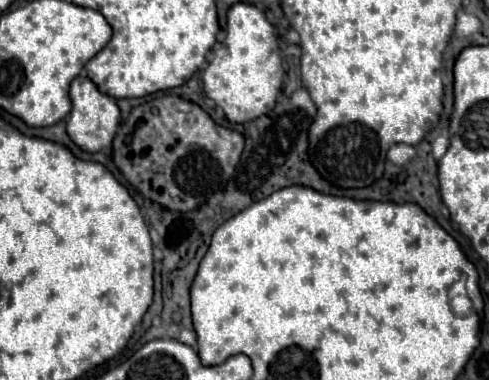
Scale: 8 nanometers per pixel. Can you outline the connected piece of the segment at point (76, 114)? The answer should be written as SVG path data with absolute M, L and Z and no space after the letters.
M83 73L77 79L73 79L73 83L71 83L71 101L73 101L73 109L71 109L69 119L67 119L69 137L81 149L85 149L89 153L95 153L95 151L109 147L115 133L117 133L119 119L121 119L121 111L119 111L115 99L107 93L101 93L97 89L97 85Z

